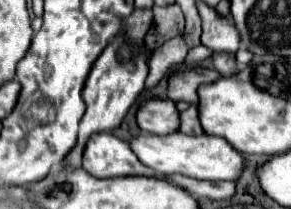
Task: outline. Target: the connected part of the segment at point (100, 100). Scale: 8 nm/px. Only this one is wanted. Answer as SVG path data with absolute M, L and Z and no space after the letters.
M113 39L105 51L99 55L99 59L93 63L89 75L87 75L87 81L85 81L85 87L81 91L83 95L83 101L87 105L87 111L79 123L79 139L77 139L77 145L69 151L69 155L65 157L65 165L71 167L71 169L79 169L81 167L81 159L83 159L83 151L85 151L85 145L87 145L87 139L89 135L95 135L95 133L103 133L103 131L113 131L121 125L123 117L127 115L127 111L131 109L131 105L135 103L137 95L143 91L143 83L145 83L145 77L147 77L147 55L137 55L133 57L131 61L127 63L119 63L117 61L117 55L115 51L119 49L121 45L121 39Z

